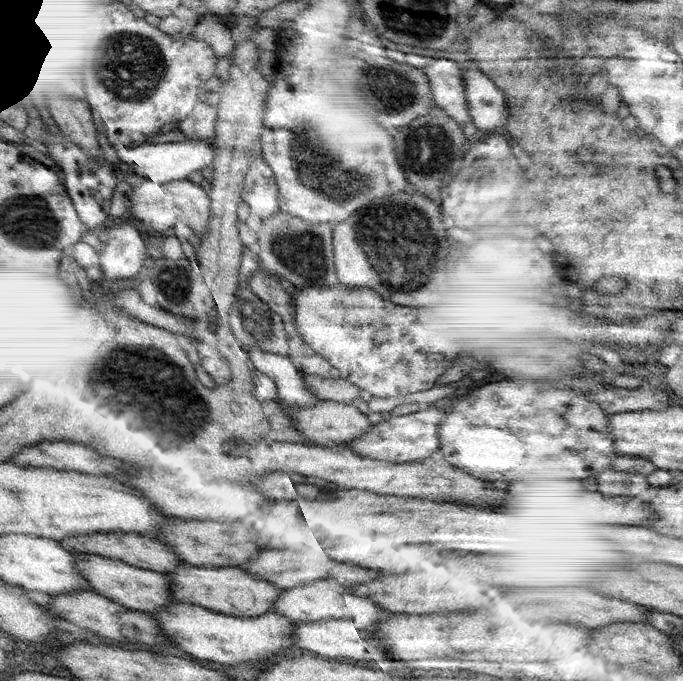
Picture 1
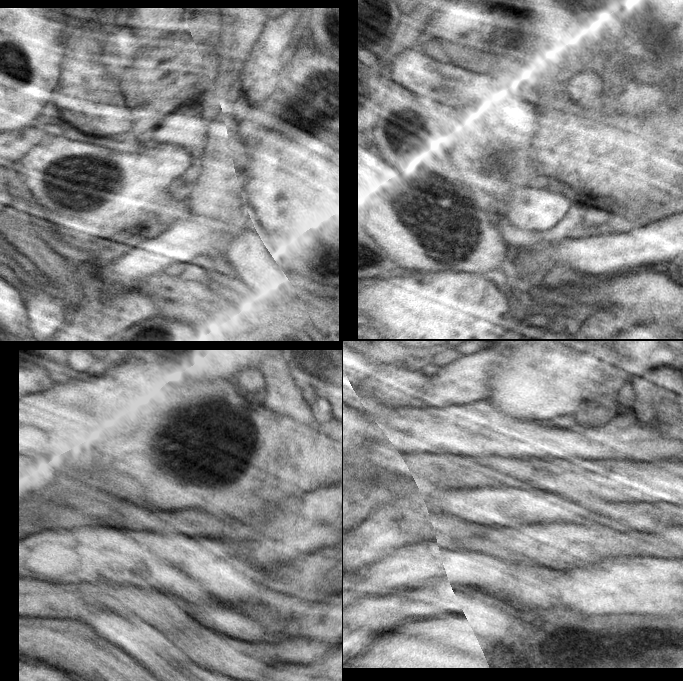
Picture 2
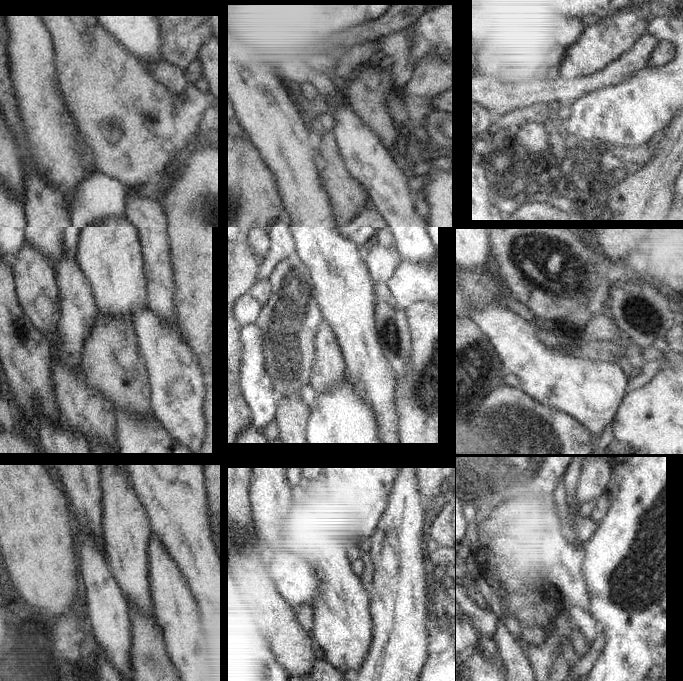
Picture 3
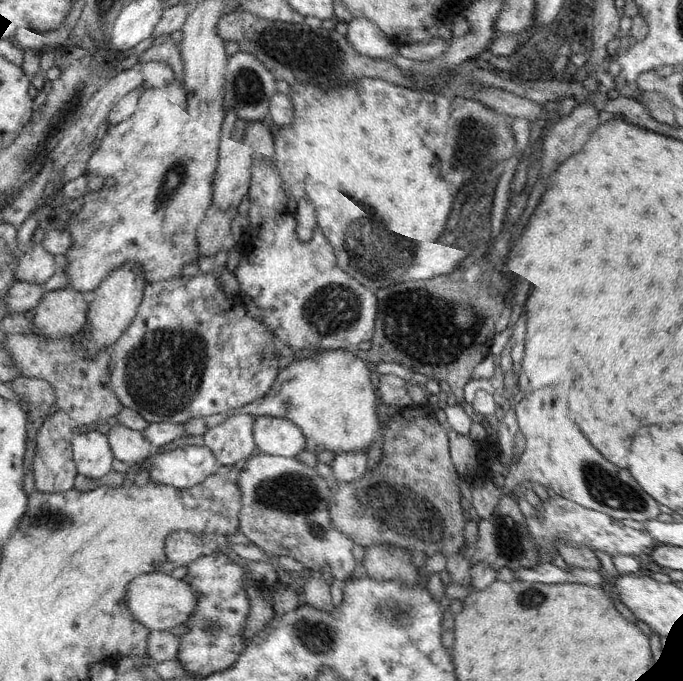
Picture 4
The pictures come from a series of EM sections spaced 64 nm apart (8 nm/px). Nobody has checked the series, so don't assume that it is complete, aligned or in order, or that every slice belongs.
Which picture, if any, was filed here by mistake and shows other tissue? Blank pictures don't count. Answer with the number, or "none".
4

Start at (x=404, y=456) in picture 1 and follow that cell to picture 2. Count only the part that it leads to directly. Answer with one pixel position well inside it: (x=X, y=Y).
(x=462, y=381)

